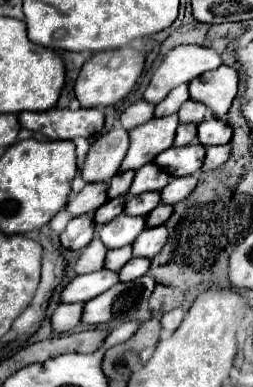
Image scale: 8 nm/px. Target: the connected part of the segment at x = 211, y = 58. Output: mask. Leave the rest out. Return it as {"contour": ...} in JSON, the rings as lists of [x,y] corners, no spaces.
{"contour":[[[181,45],[167,53],[161,67],[155,71],[143,99],[151,105],[161,103],[171,89],[181,83],[189,83],[191,79],[203,75],[205,71],[213,71],[221,65],[221,57],[215,49],[199,47],[199,45]]]}

